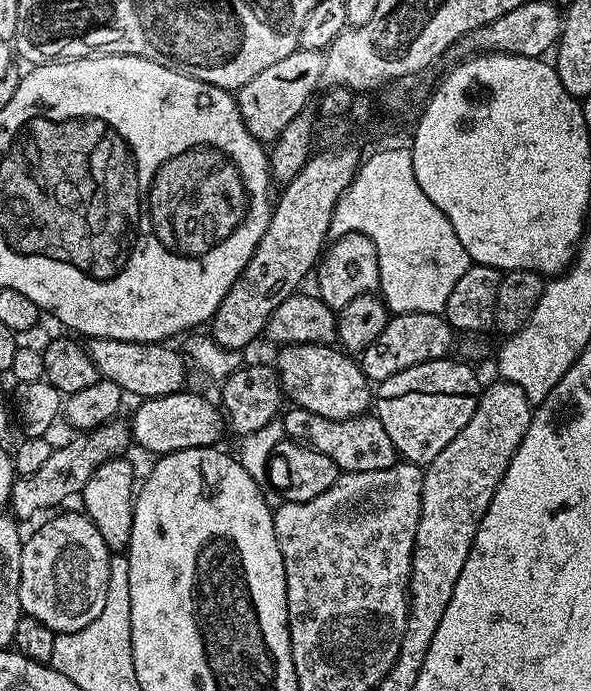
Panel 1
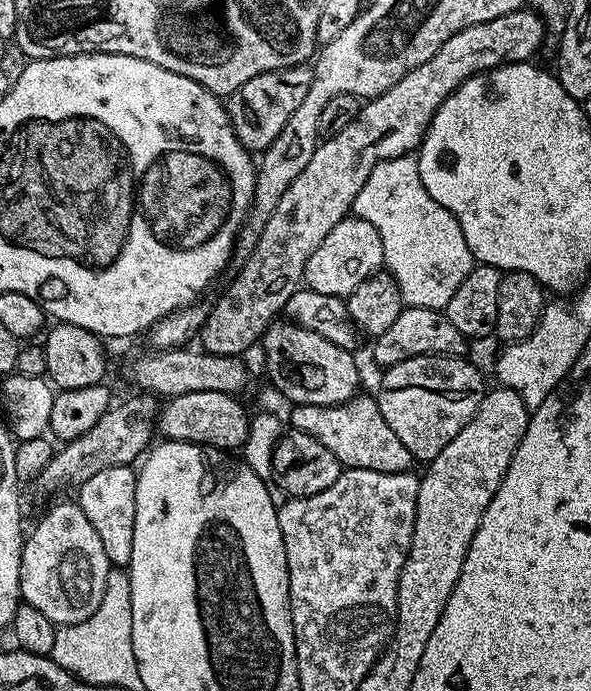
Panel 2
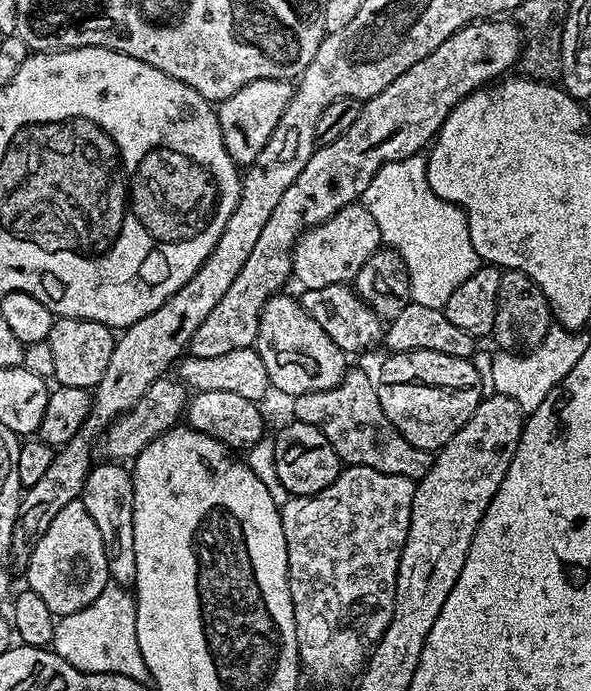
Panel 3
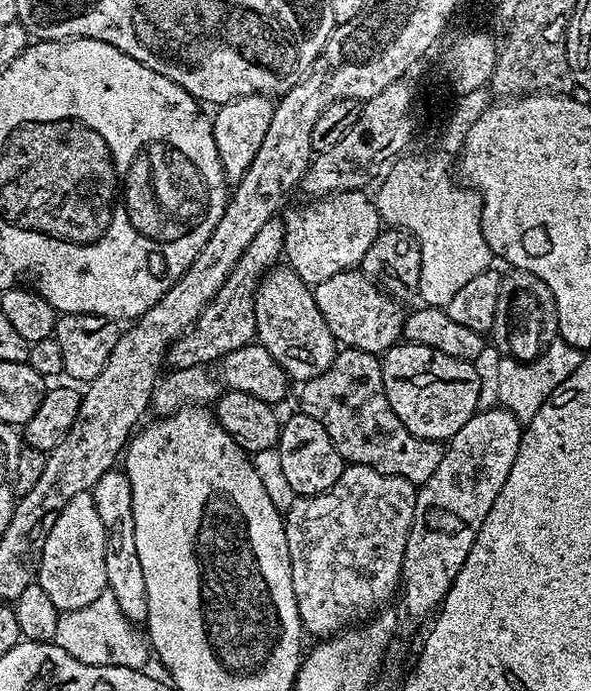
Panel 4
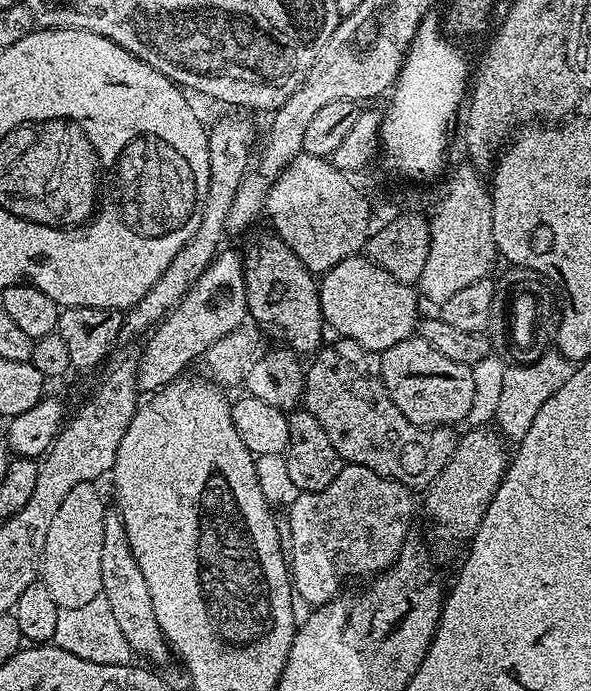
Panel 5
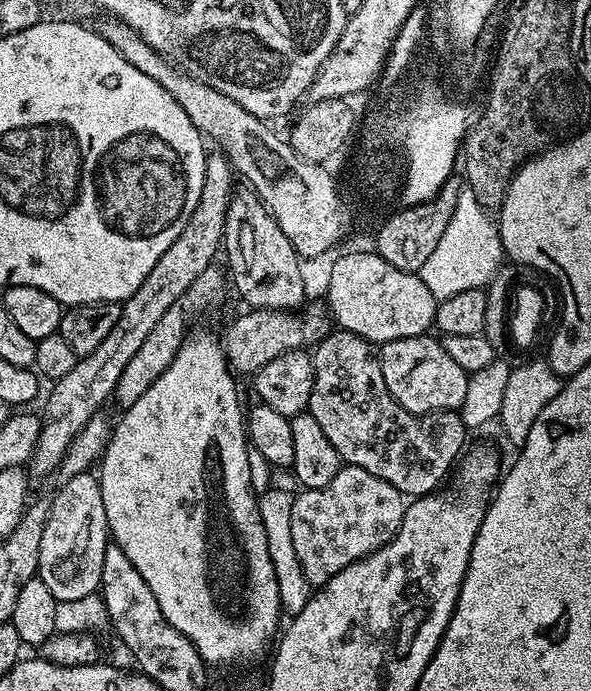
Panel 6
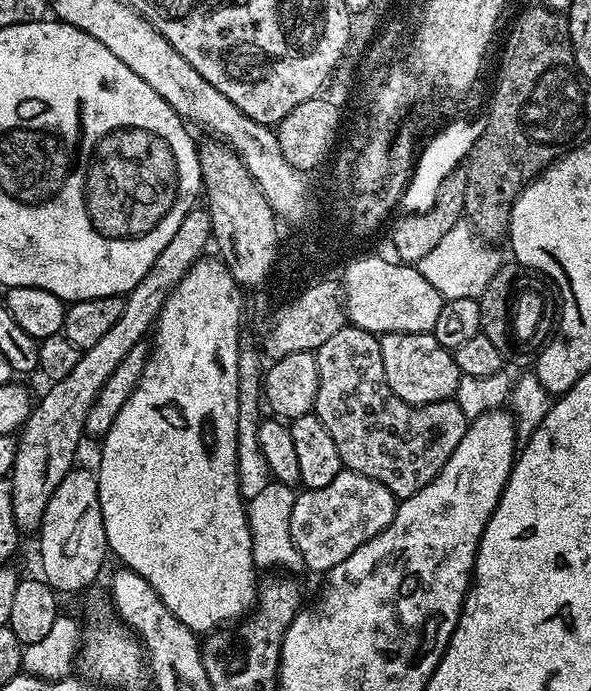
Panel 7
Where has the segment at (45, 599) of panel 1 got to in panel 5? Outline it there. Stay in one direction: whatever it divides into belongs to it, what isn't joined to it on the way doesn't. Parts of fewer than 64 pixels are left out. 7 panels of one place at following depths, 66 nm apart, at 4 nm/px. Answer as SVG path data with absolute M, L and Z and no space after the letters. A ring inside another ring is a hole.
M95 483L79 484L66 494L62 507L46 534L46 550L42 565L42 583L54 594L60 608L83 606L101 595L102 538L104 537L104 500Z

